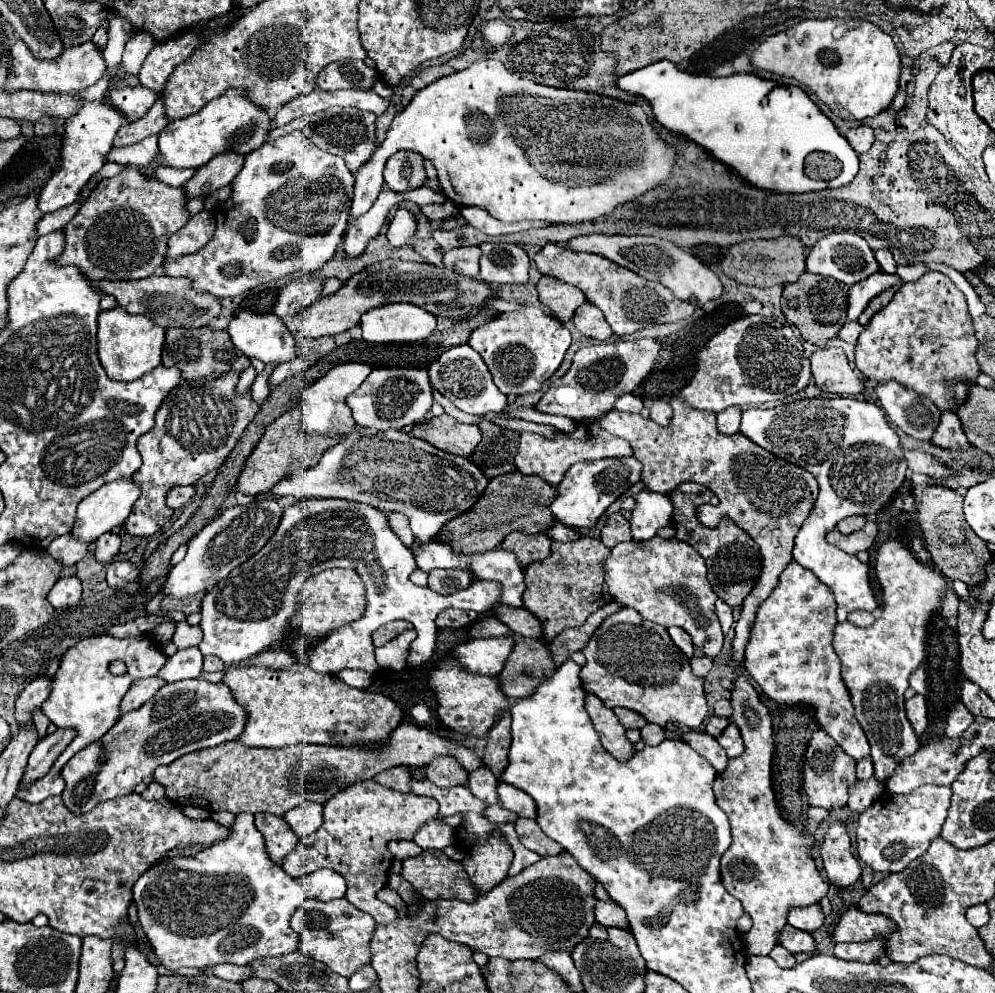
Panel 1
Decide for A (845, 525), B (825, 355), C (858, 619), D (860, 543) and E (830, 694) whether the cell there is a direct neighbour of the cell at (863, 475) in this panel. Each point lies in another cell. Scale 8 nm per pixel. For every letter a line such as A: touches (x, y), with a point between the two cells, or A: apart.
A: touches (849, 516)
B: touches (852, 395)
C: touches (856, 610)
D: touches (836, 546)
E: touches (822, 583)

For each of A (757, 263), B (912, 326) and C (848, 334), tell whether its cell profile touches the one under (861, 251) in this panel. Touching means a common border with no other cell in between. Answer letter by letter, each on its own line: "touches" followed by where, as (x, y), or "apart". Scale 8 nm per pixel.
A: touches (805, 259)
B: apart
C: apart

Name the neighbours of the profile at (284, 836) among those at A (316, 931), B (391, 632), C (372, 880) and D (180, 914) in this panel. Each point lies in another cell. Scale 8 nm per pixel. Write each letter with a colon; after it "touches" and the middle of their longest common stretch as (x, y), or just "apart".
A: apart
B: apart
C: touches (289, 852)
D: touches (264, 842)

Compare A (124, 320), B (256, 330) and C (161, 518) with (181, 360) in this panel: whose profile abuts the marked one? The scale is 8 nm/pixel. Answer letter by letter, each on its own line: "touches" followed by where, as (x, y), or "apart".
A: touches (162, 346)
B: touches (237, 348)
C: touches (214, 378)

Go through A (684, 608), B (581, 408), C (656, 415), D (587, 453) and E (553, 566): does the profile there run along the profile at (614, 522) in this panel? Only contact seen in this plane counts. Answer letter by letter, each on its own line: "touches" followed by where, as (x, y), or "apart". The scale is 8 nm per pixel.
A: touches (621, 542)
B: apart
C: apart
D: apart
E: touches (604, 544)

